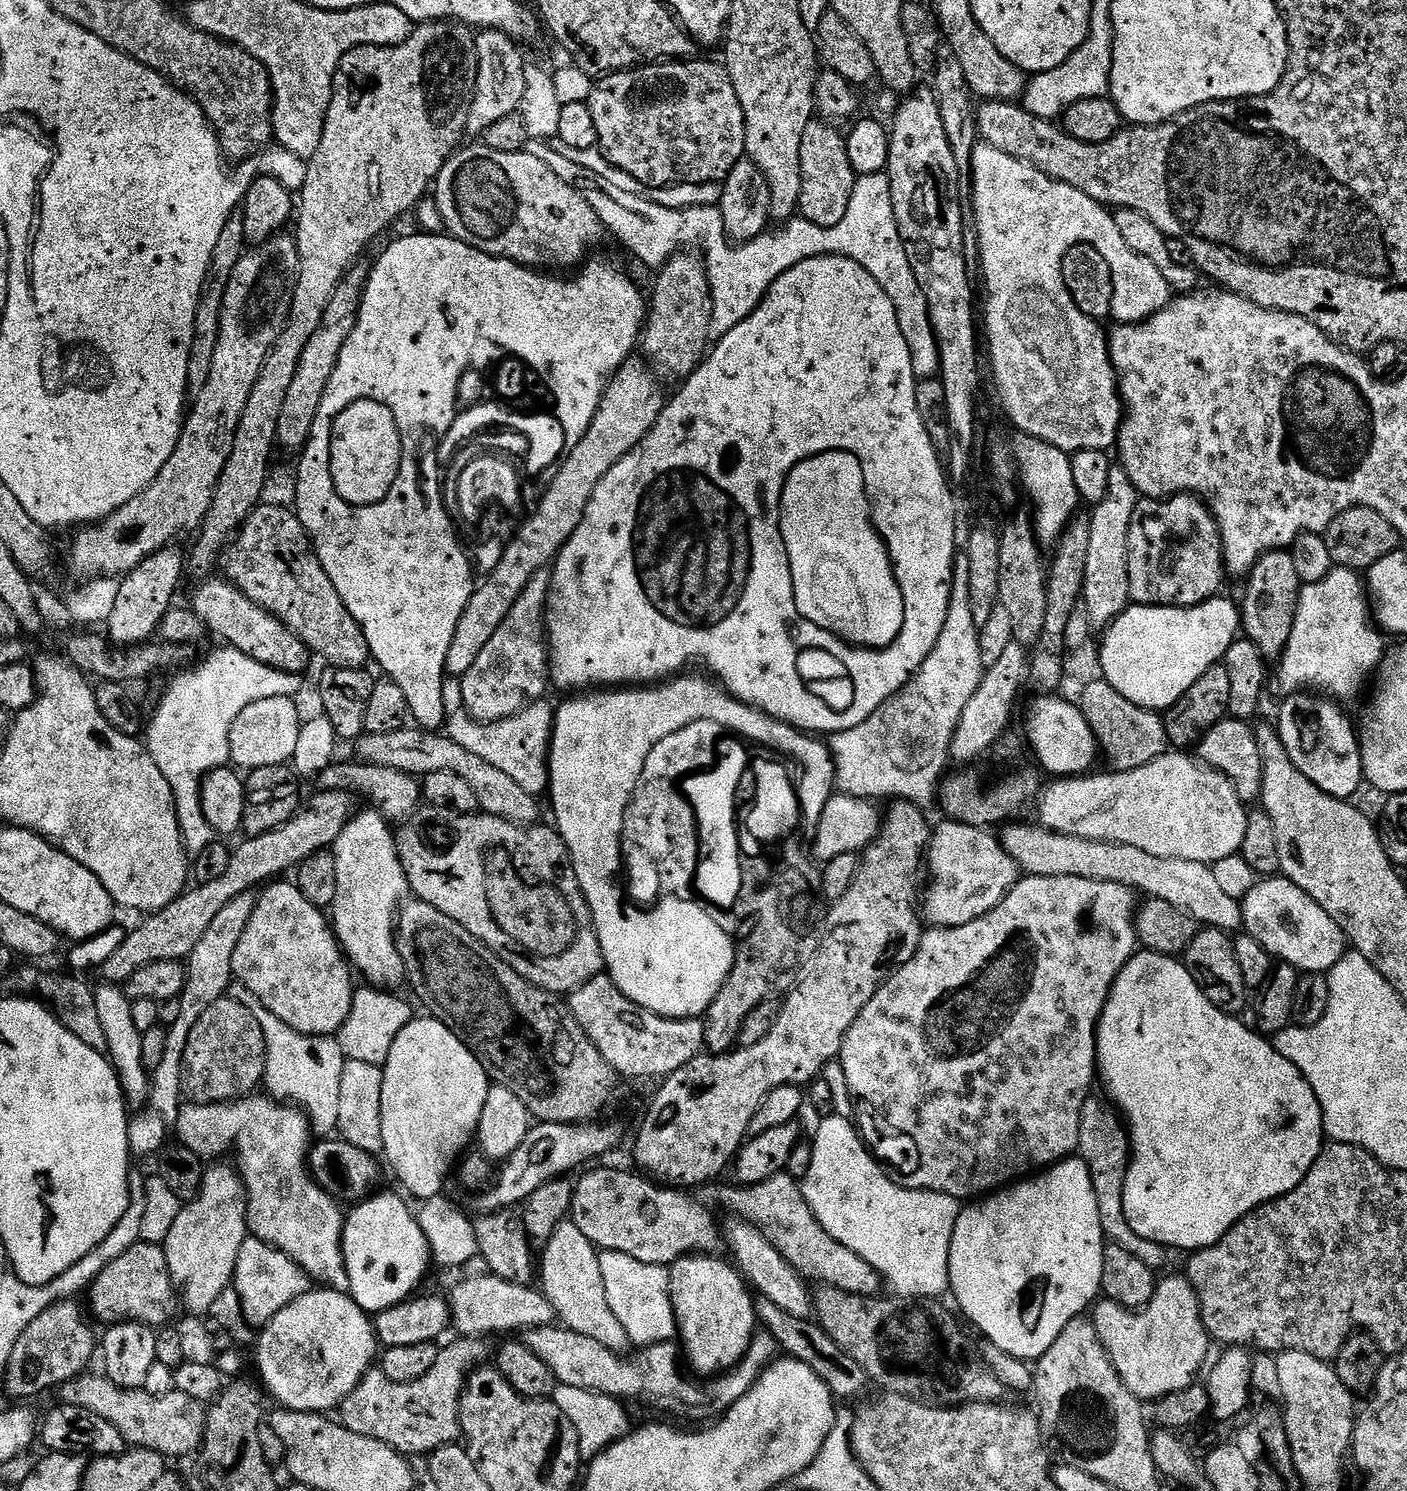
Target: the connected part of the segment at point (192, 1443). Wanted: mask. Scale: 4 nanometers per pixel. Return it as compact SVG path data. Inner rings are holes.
M81 1374L68 1383L60 1384L59 1399L65 1404L75 1404L94 1414L102 1414L106 1422L114 1422L124 1433L127 1443L138 1448L148 1448L165 1458L188 1456L199 1453L204 1443L206 1412L199 1403L186 1402L185 1396L175 1390L155 1396L149 1390L123 1388L108 1379L107 1375L88 1376Z

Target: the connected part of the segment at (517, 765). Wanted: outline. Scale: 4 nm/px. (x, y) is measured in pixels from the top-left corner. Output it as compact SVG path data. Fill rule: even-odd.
M456 704L453 710L451 707L447 711L444 720L444 732L452 741L465 746L466 750L470 750L472 754L485 759L492 766L497 766L498 770L505 771L521 788L529 789L528 760L535 758L536 748L534 745L528 744L528 740L524 736L549 737L553 715L554 712L551 707L538 704L534 711L528 706L519 714L486 723L472 718L461 705Z

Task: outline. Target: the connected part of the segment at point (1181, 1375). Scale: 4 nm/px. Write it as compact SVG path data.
M1183 1275L1161 1279L1156 1285L1156 1292L1153 1293L1151 1300L1135 1314L1133 1309L1124 1308L1118 1302L1107 1298L1101 1299L1091 1312L1092 1325L1096 1327L1098 1338L1108 1352L1108 1357L1114 1362L1122 1382L1134 1395L1139 1396L1141 1401L1155 1402L1174 1390L1188 1388L1199 1377L1196 1375L1199 1374L1200 1367L1202 1372L1209 1359L1210 1337L1204 1331L1204 1323L1200 1317L1200 1304L1196 1301L1196 1291Z

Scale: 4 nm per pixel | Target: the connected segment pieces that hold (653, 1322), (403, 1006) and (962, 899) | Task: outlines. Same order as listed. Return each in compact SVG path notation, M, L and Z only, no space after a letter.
M618 1250L600 1252L602 1286L606 1286L606 1302L614 1310L614 1318L622 1322L633 1345L647 1346L668 1342L677 1335L676 1315L672 1309L672 1295L668 1289L668 1268L662 1264L638 1262L630 1254Z
M374 986L360 987L352 995L351 1011L340 1031L336 1034L336 1039L342 1047L342 1054L347 1060L359 1060L365 1063L383 1067L386 1058L389 1057L390 1046L393 1045L394 1038L403 1030L406 1025L415 1019L411 1004L392 994L388 994L385 989Z
M944 818L941 819L941 824L931 829L930 835L926 841L926 856L928 852L928 889L924 892L924 912L922 908L922 916L924 919L924 916L931 922L933 925L936 926L948 926L953 923L957 919L956 916L959 914L960 911L963 910L964 907L967 906L968 903L971 902L972 899L975 898L975 896L980 896L983 894L984 891L987 890L988 887L991 886L992 883L995 882L996 879L999 878L1000 875L1004 872L1004 864L1007 865L1009 863L1009 858L1007 854L1004 852L1004 847L1000 845L999 839L995 835L991 836L988 832L983 832L982 829L980 829L980 826L977 826L976 824L961 824L960 821L954 820L951 818Z

